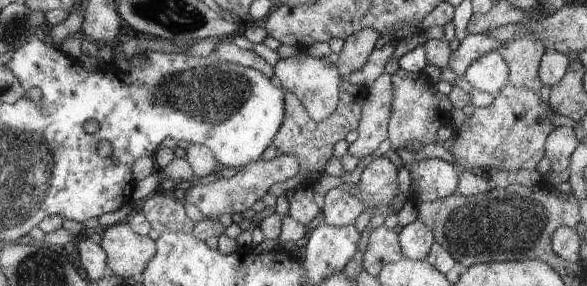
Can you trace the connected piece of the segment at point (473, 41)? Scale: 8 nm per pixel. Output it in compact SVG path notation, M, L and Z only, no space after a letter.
M468 34L455 51L451 51L448 68L452 68L459 77L463 77L468 66L480 56L496 51L498 40L486 34Z

